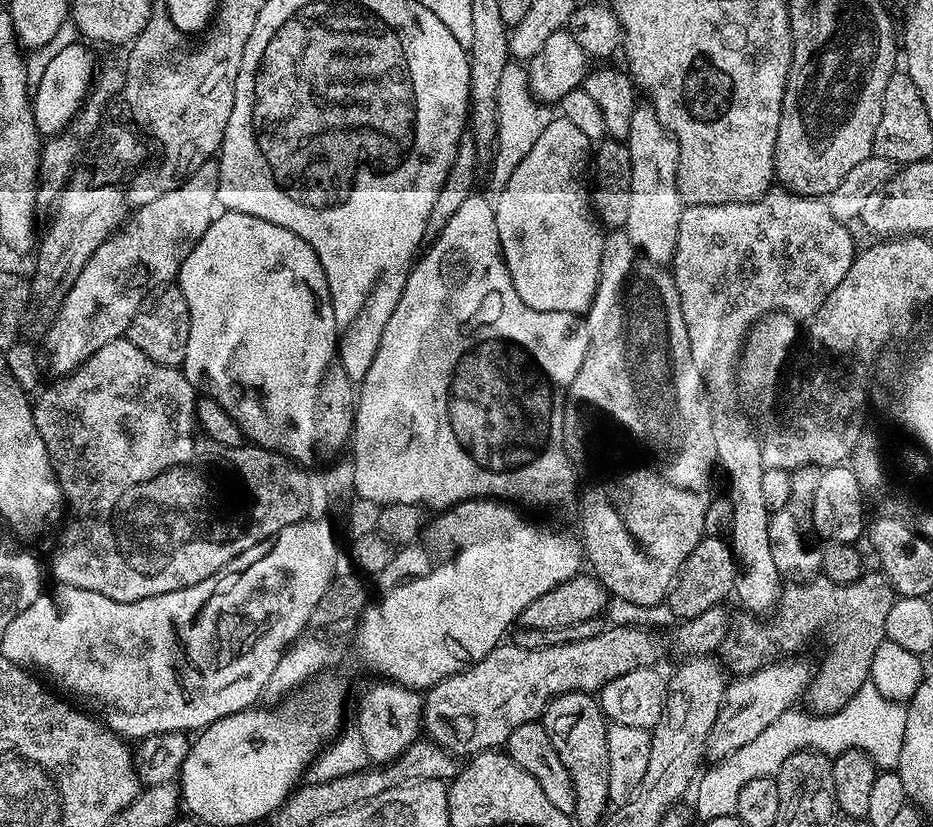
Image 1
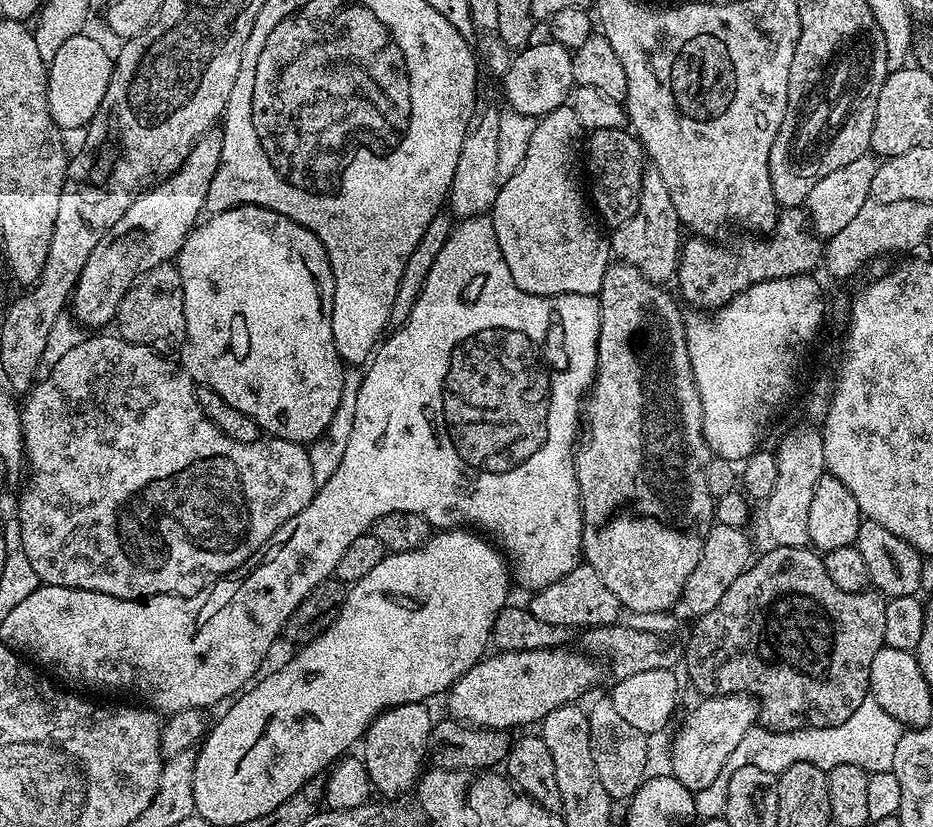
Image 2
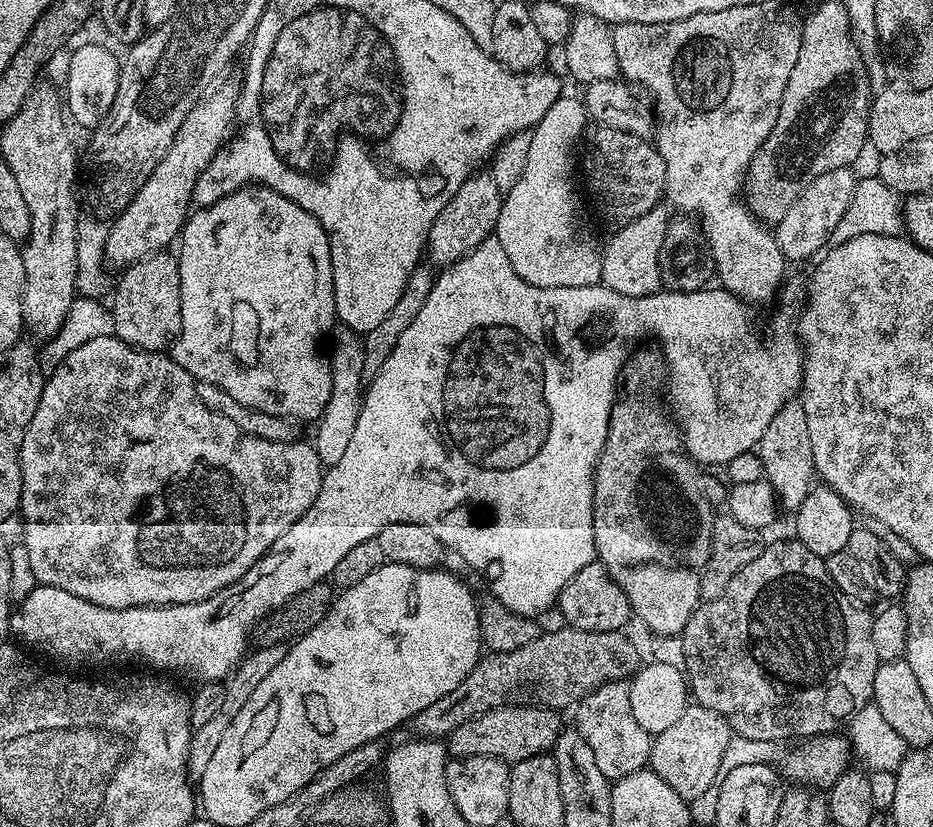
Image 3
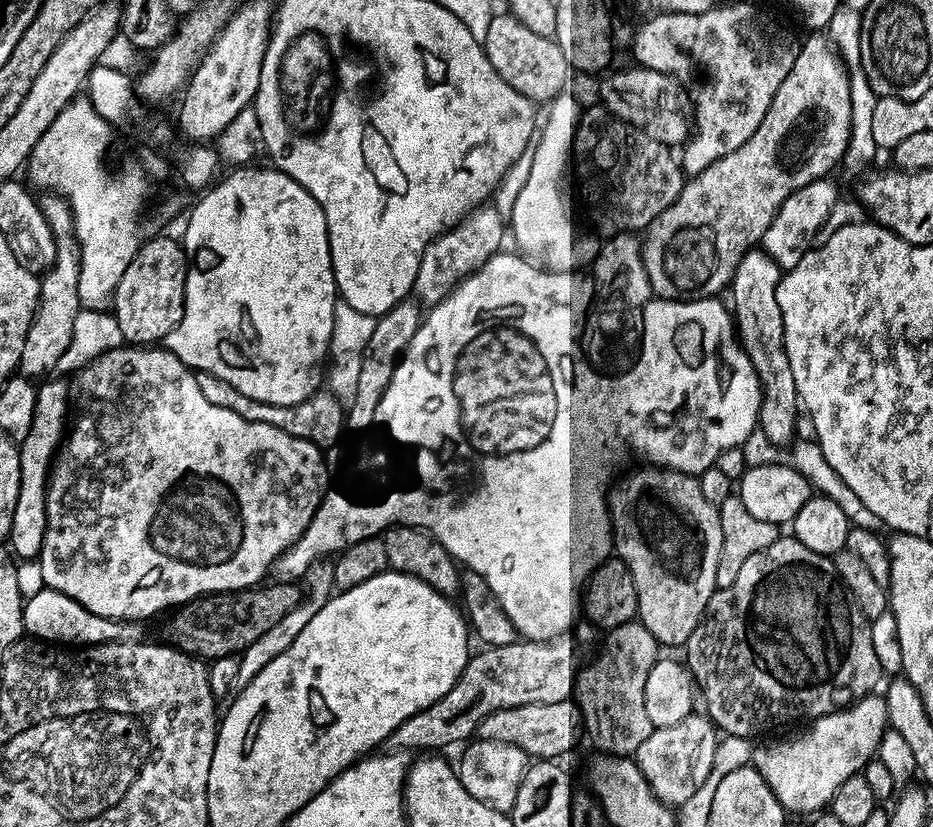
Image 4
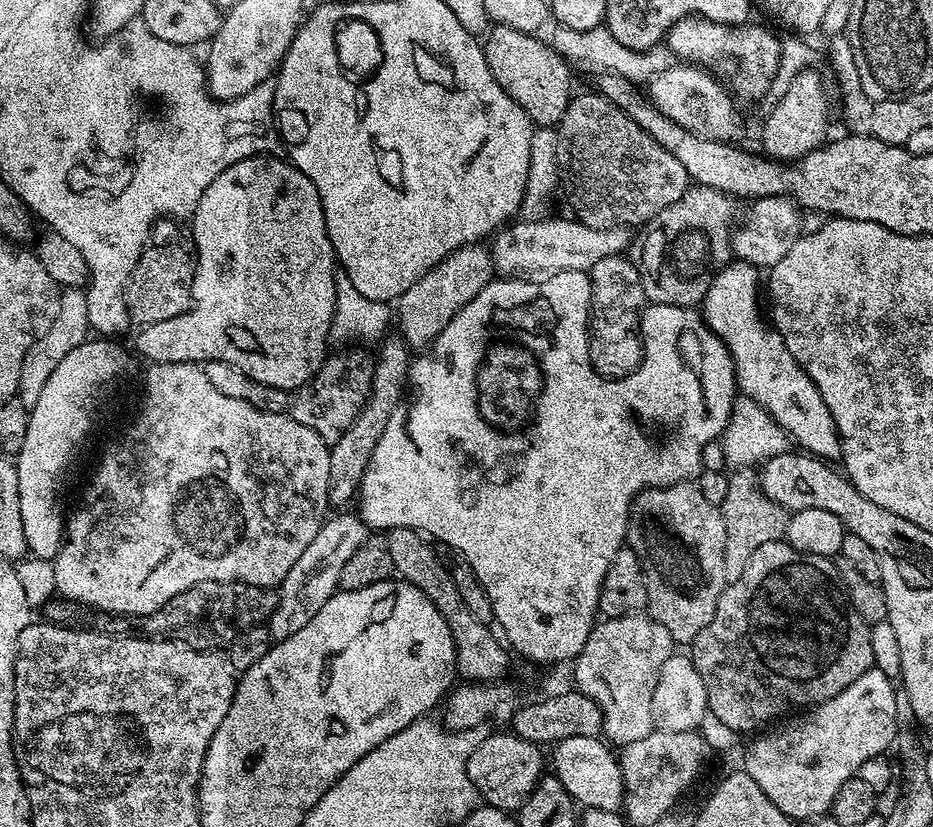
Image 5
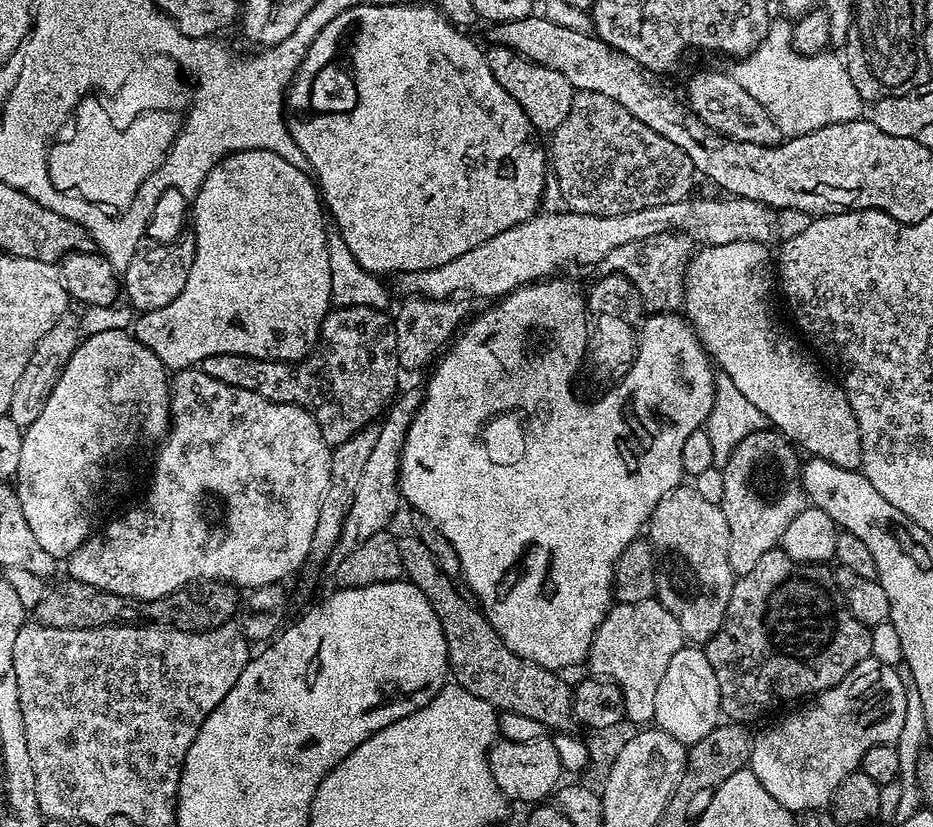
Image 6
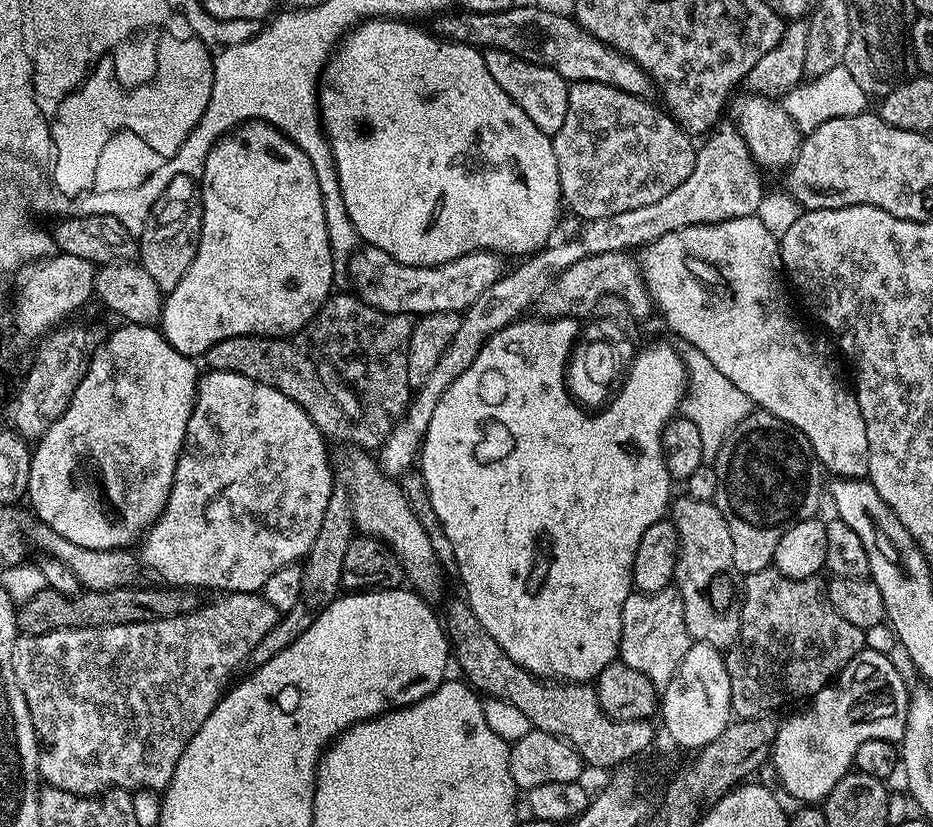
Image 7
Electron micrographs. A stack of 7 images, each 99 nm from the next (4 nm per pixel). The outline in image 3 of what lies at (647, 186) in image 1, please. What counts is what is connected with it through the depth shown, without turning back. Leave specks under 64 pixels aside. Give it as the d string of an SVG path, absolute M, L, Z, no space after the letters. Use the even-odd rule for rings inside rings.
M664 206L651 208L642 218L621 223L620 228L603 245L601 281L619 296L649 296L661 291L660 243L666 238L670 223L669 209Z

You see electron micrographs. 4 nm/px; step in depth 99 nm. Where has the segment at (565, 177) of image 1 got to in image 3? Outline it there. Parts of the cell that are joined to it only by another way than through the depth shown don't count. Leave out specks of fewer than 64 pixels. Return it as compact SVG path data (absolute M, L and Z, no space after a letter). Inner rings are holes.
M561 94L558 102L554 102L554 106L550 106L550 110L546 110L546 114L542 114L535 128L531 129L530 155L526 158L526 170L522 170L522 178L514 182L509 192L503 193L504 201L498 214L494 235L506 258L510 258L510 266L514 266L520 278L534 286L557 288L601 283L604 257L602 240L592 233L592 228L584 217L584 204L580 201L580 192L576 189L578 145L589 124L588 107L584 105L583 99L579 95Z

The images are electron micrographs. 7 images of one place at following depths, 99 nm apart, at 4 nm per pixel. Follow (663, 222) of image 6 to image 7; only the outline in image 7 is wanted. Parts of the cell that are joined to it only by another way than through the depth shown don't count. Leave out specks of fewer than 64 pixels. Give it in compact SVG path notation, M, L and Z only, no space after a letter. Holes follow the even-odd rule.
M361 247L350 261L350 276L356 279L355 295L380 312L411 314L419 318L435 312L459 312L478 298L506 271L495 252L471 252L462 258L442 262L438 266L406 266L399 264L381 248Z

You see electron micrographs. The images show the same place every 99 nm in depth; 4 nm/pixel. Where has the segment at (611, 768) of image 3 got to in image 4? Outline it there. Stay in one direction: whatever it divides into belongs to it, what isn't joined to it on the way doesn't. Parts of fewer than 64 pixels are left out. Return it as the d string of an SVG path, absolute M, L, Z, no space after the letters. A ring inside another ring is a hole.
M639 622L607 629L600 657L579 669L574 703L580 710L583 731L609 757L631 757L650 738L653 727L646 715L646 678L661 655L654 634ZM660 652L660 653L659 653Z

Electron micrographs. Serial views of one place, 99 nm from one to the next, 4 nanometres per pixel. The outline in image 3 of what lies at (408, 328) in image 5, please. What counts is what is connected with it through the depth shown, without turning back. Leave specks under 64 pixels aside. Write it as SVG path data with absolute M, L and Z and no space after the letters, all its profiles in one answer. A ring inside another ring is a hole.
M481 170L466 178L466 182L458 186L458 194L454 194L454 198L446 202L446 206L430 226L426 245L427 259L433 265L447 266L470 254L485 238L495 233L503 201L504 197L498 186L494 186L494 178L487 171Z

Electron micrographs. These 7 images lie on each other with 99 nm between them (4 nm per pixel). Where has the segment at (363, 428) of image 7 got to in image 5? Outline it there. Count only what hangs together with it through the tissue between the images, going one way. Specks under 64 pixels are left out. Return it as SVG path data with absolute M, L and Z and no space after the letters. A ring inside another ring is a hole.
M348 350L345 356L329 355L324 364L316 372L311 384L304 384L301 388L293 388L291 392L284 392L281 388L271 388L262 382L254 382L238 366L221 360L205 360L202 367L206 378L210 378L213 386L222 394L230 398L242 398L242 402L250 402L262 410L270 410L278 414L286 414L294 418L296 422L302 422L302 426L310 426L328 445L338 442L342 434L358 418L366 398L370 394L370 382L372 381L372 369L356 368L364 360L360 352Z

